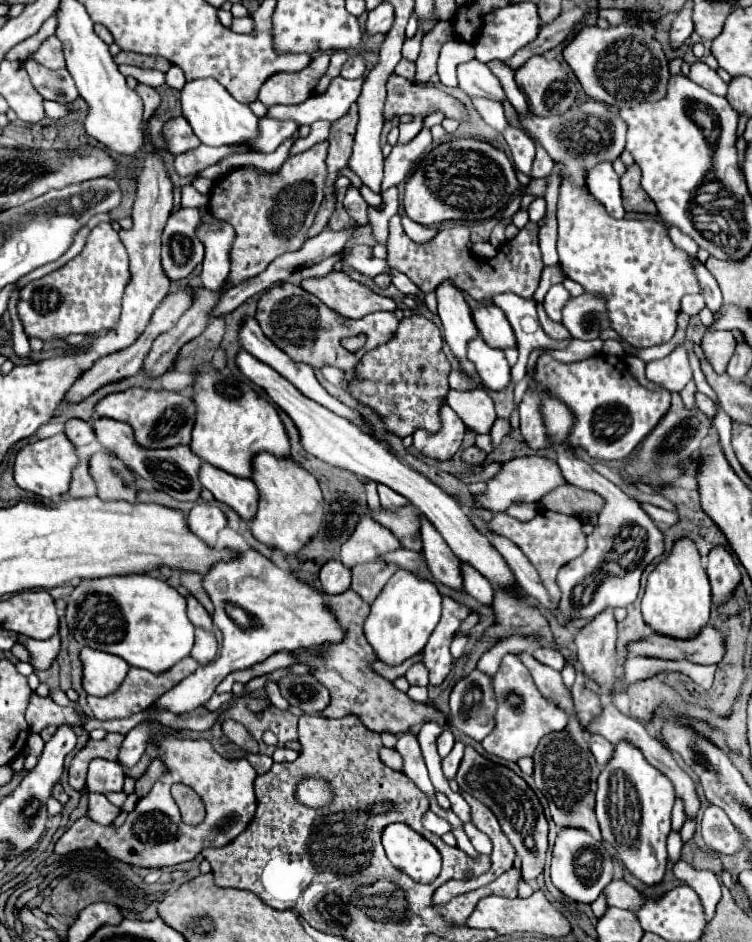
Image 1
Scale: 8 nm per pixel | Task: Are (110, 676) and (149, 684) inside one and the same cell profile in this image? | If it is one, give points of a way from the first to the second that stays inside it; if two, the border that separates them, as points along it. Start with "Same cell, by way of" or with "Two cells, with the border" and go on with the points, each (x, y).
Two cells, with the border (87, 695), (102, 697), (112, 694), (112, 692), (117, 692), (131, 667)

